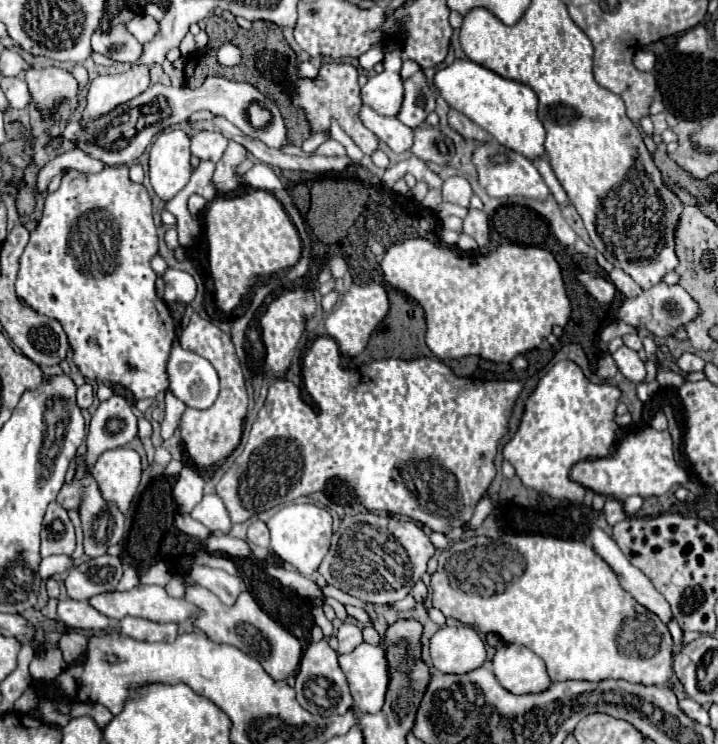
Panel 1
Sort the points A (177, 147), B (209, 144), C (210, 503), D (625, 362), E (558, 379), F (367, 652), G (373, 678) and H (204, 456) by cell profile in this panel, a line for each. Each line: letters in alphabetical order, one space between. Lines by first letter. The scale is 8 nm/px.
A
B
C
D
E
F G
H

